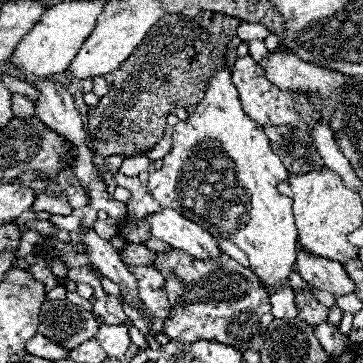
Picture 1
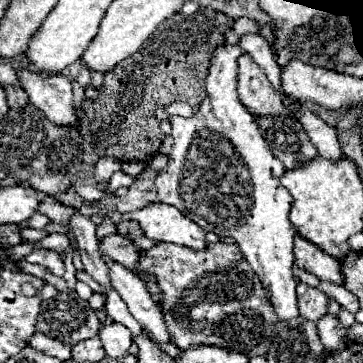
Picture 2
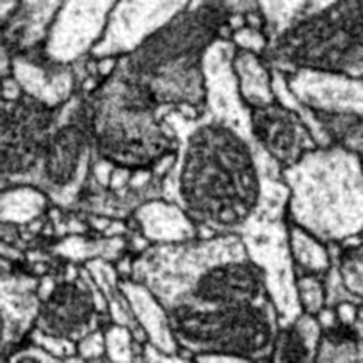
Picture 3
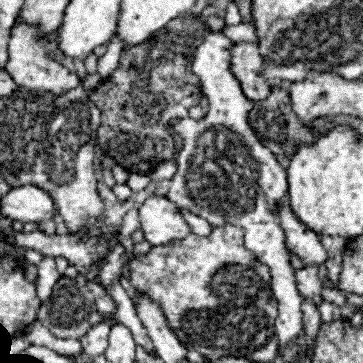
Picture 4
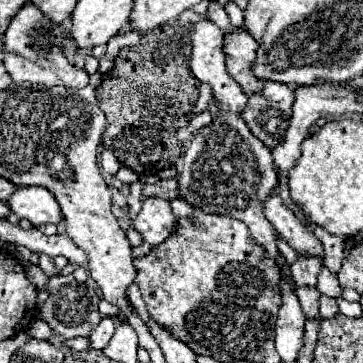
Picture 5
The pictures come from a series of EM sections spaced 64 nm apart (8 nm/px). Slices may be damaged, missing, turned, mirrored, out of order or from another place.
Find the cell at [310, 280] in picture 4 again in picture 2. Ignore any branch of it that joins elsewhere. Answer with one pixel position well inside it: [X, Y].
[312, 304]

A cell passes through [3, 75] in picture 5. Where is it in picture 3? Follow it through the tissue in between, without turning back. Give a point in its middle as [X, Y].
[11, 91]

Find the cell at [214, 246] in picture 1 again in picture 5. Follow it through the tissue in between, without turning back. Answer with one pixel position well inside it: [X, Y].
[156, 223]

